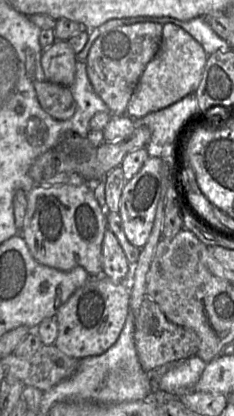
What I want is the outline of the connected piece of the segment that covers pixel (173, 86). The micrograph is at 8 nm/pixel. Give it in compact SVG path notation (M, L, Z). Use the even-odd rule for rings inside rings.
M164 24L159 50L141 75L126 114L139 119L193 94L201 81L207 57L203 47L189 33L174 24Z

